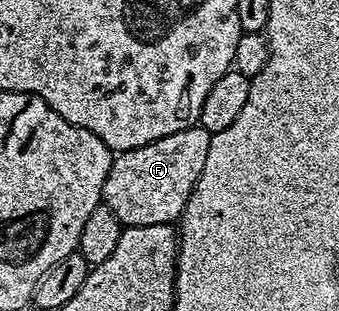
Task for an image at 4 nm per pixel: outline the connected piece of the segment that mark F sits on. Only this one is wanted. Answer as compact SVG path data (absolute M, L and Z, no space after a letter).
M198 125L159 137L159 141L151 141L151 145L143 145L134 151L114 154L101 194L104 206L109 207L125 227L176 224L185 212L193 186L203 173L210 145L210 128Z

